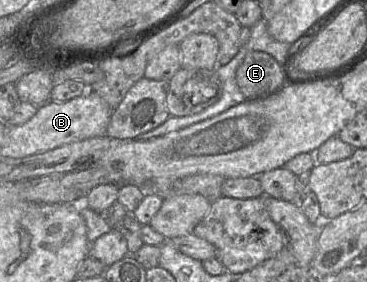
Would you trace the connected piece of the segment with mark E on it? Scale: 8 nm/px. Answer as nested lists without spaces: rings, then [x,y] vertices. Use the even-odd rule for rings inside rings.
[[[261,18],[250,28],[249,40],[240,47],[234,58],[227,64],[218,65],[215,68],[222,84],[222,96],[215,104],[191,116],[169,116],[163,124],[149,132],[138,135],[135,139],[143,141],[163,136],[210,119],[247,99],[263,98],[277,92],[283,87],[283,76],[280,65],[284,59],[288,44],[275,40],[268,33],[267,21]]]

